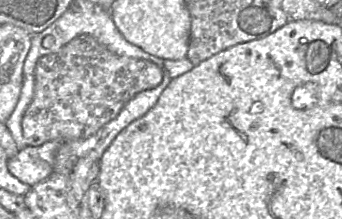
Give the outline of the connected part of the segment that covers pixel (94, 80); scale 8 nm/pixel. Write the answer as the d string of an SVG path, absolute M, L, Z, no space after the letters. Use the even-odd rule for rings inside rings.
M79 36L58 52L38 60L34 96L22 118L25 143L27 146L40 146L53 140L88 138L116 118L122 108L138 93L157 87L163 76L163 69L151 61L117 55L92 36Z

